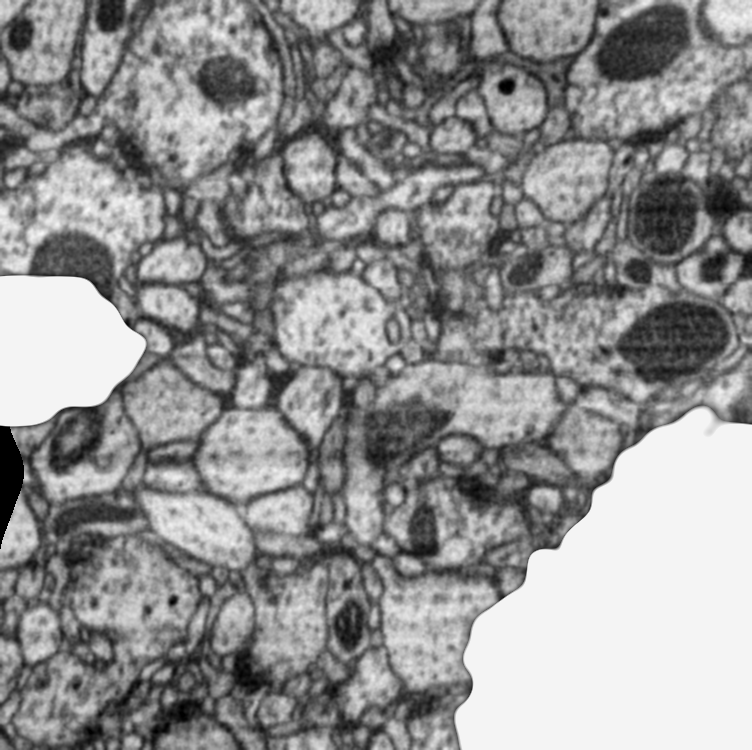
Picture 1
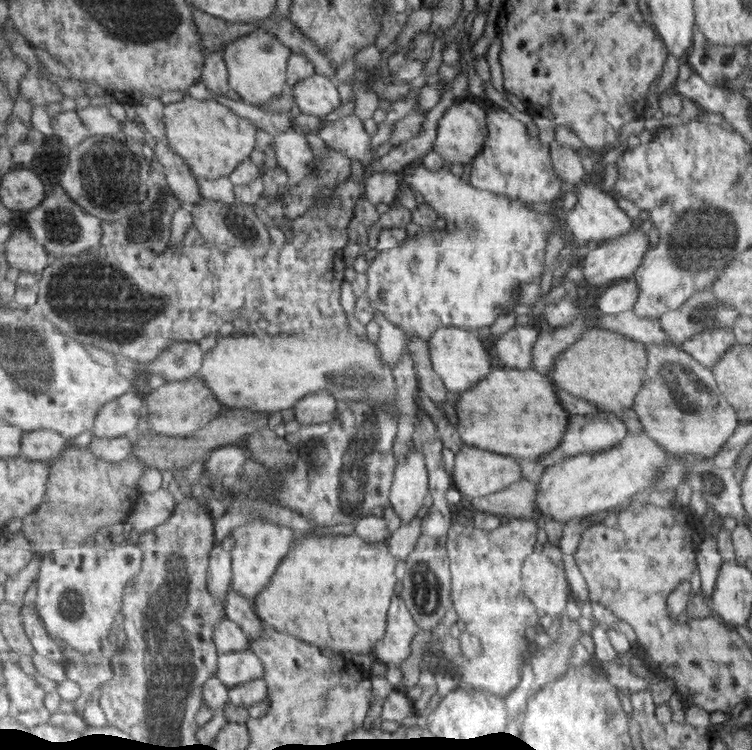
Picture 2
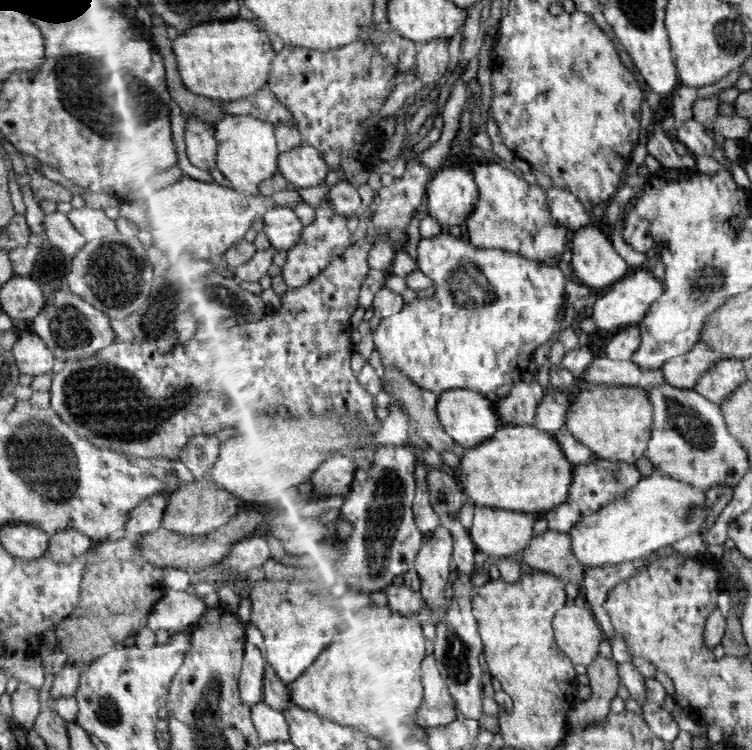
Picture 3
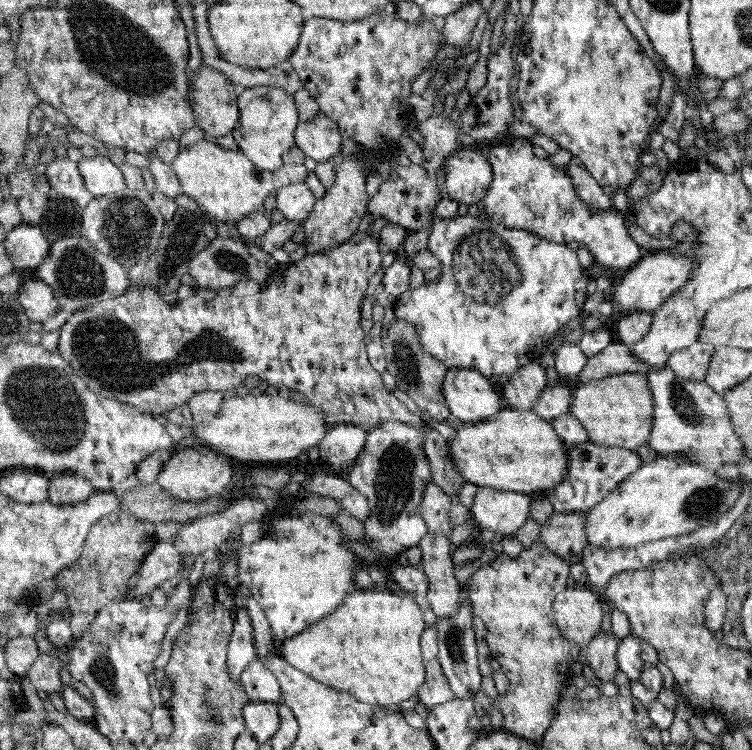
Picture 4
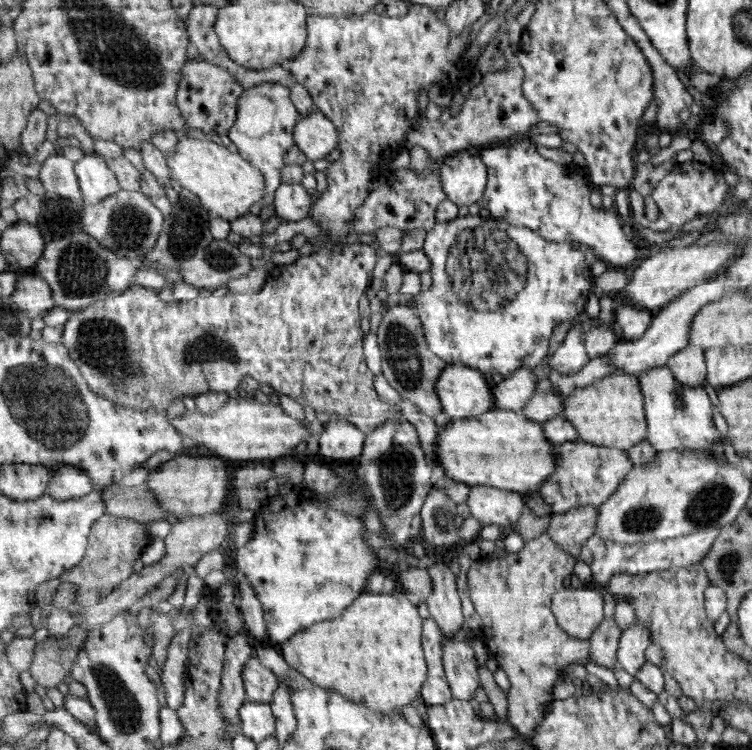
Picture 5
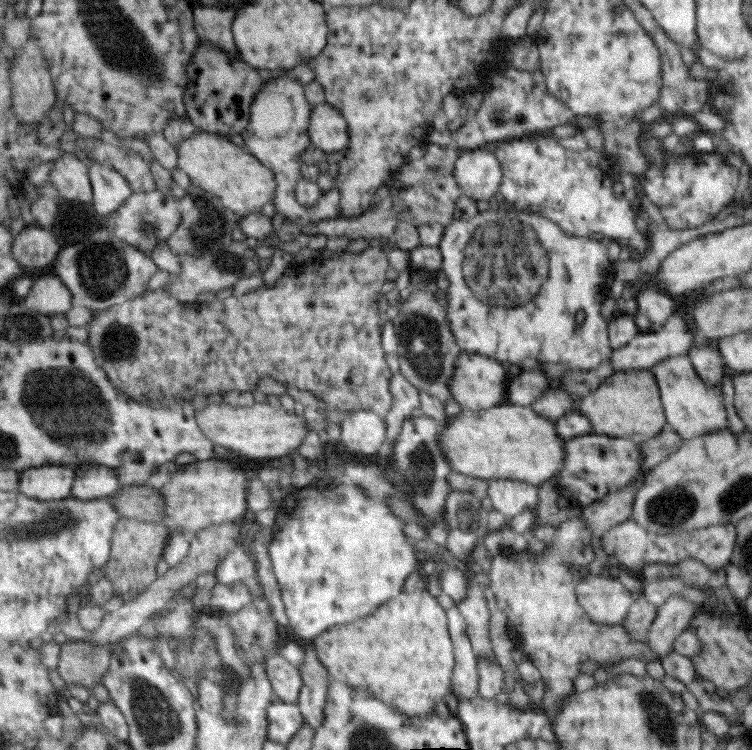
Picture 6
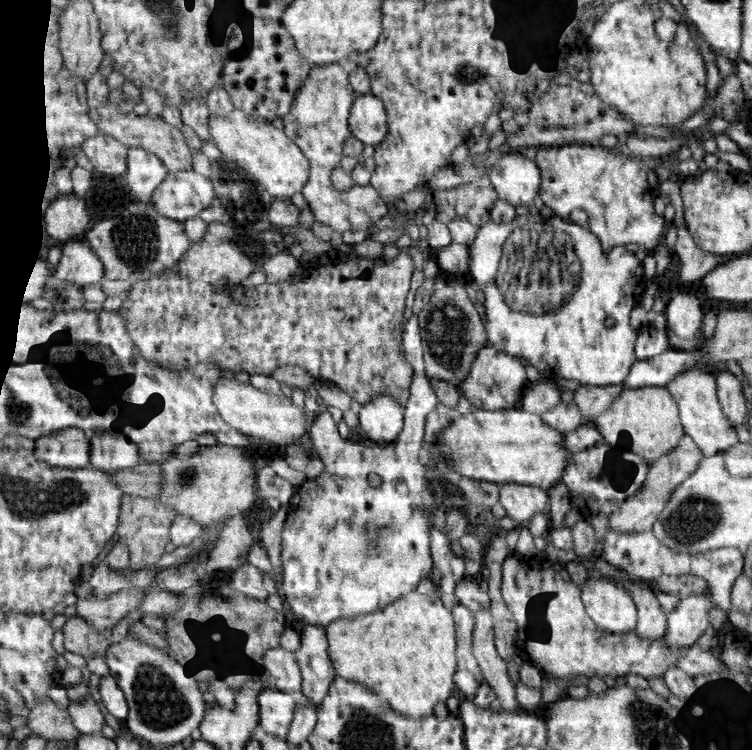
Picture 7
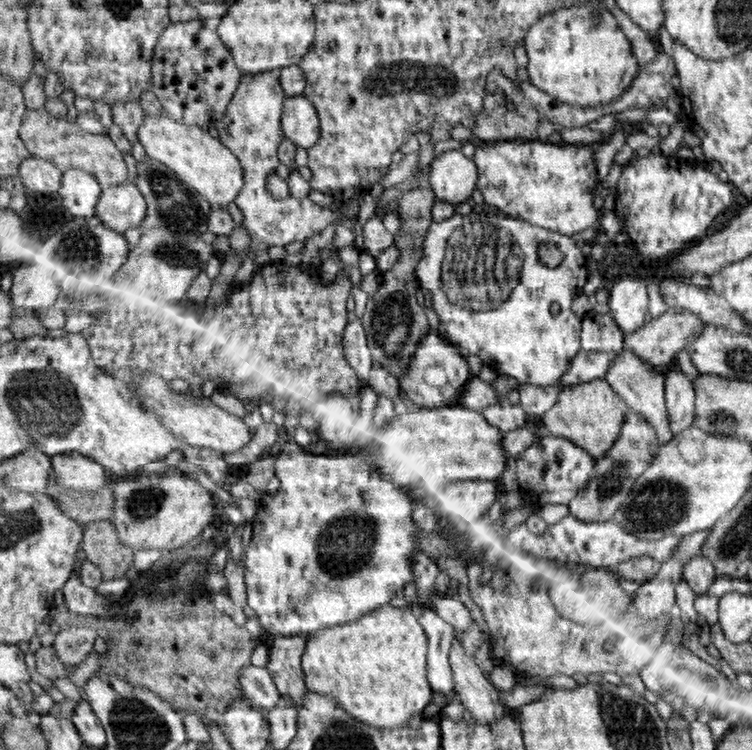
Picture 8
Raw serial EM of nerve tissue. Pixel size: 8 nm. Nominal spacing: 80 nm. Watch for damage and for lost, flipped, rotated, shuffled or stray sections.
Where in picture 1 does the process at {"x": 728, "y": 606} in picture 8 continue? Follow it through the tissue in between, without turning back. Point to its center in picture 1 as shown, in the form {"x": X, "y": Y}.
{"x": 37, "y": 635}

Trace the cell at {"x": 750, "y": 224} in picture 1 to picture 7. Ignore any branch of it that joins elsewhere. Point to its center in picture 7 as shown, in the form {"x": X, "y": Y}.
{"x": 67, "y": 218}

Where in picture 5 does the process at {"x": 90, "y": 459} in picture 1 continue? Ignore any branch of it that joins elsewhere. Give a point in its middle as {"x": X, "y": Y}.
{"x": 679, "y": 416}

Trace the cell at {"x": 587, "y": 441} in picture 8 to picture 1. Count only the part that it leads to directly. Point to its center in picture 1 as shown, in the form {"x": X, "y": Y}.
{"x": 164, "y": 407}

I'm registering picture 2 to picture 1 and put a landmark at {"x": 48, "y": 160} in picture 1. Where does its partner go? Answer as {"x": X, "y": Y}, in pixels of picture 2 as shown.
{"x": 727, "y": 121}

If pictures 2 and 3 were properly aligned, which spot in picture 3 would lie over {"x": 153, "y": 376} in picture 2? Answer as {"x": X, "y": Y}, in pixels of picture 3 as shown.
{"x": 173, "y": 474}

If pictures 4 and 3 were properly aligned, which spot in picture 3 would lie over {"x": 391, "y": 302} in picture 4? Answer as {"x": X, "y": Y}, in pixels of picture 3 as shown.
{"x": 378, "y": 326}

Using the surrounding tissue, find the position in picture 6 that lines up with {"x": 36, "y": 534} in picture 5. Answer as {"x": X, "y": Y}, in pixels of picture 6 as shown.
{"x": 62, "y": 538}

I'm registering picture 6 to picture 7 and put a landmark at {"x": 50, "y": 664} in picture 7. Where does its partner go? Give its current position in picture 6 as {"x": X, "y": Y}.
{"x": 48, "y": 693}

